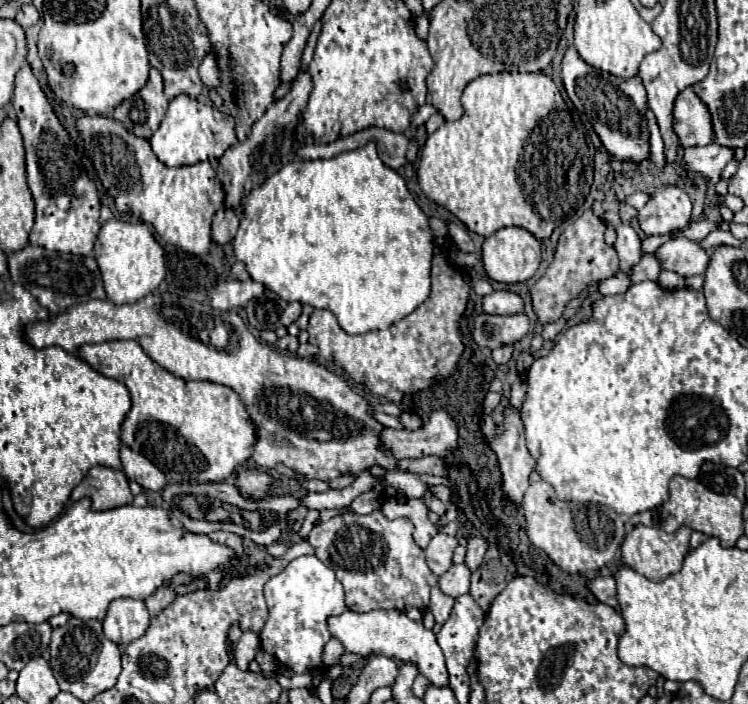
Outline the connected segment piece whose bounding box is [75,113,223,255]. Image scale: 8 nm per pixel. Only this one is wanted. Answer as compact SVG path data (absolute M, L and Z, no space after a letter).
M85 113L75 121L75 129L85 141L85 153L95 165L97 179L113 197L119 213L151 223L157 235L179 249L205 255L211 245L211 219L221 209L223 187L207 161L183 167L167 167L161 163L147 139L127 131L121 121L105 115Z

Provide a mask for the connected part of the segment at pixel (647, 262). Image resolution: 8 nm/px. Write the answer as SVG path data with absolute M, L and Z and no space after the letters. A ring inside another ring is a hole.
M653 253L651 255L643 255L641 261L631 267L629 279L631 279L631 283L641 283L641 281L647 281L647 279L657 281L659 271L661 271L661 267L659 267L657 259L653 257Z

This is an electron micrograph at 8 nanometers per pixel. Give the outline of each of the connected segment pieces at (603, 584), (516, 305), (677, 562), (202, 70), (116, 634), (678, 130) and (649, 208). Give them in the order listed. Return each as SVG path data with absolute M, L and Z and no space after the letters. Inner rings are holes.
M595 577L587 581L587 589L605 605L611 605L617 609L617 599L615 599L615 581L611 577Z
M493 291L483 297L483 311L493 315L513 315L523 311L523 299L511 291Z
M637 525L633 531L627 533L623 545L621 545L621 555L623 555L623 563L629 565L631 569L635 569L637 573L645 575L651 581L661 581L671 573L677 573L681 569L683 557L689 551L689 537L691 537L691 527L683 525L673 533L665 533L663 529L655 529L655 527L645 527L645 525Z
M207 55L207 57L203 59L203 63L201 63L201 67L199 67L199 75L201 75L201 81L205 83L207 89L217 89L217 87L221 85L221 81L219 81L221 73L219 73L219 69L217 69L217 63L215 63L213 55Z
M115 599L109 603L107 615L103 619L103 633L113 643L125 647L145 633L149 627L149 613L139 599Z
M691 87L683 89L673 105L673 131L681 147L697 147L713 141L711 117Z
M677 185L657 187L637 219L645 235L675 233L691 221L691 199Z

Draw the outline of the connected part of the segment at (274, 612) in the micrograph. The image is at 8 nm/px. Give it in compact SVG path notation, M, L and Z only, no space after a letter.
M315 555L297 557L283 573L265 583L265 599L269 607L269 619L259 631L261 649L277 657L281 669L319 677L323 671L323 647L331 639L327 617L343 613L343 585L335 579L335 573Z

